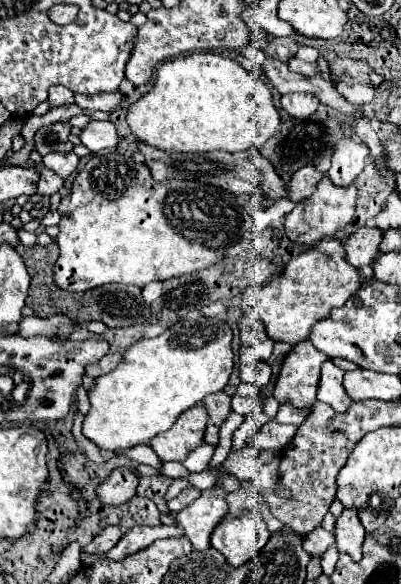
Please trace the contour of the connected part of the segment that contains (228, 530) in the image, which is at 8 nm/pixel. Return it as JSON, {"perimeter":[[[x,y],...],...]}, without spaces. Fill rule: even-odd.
{"perimeter":[[[260,512],[242,514],[242,518],[228,520],[224,518],[212,532],[210,544],[226,556],[226,562],[232,568],[252,560],[270,540],[270,532]]]}

